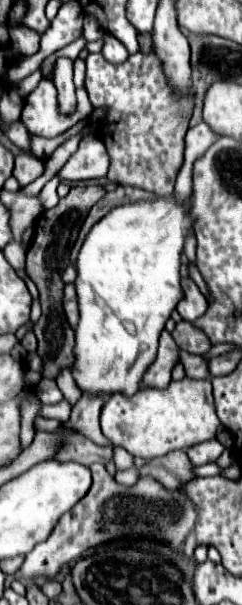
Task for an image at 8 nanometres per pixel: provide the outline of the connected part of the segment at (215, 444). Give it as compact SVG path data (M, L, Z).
M216 438L208 440L208 442L202 442L202 444L196 444L196 446L192 446L192 448L186 450L186 454L188 454L188 458L190 458L190 462L194 466L216 462L222 452L224 452L224 446Z

